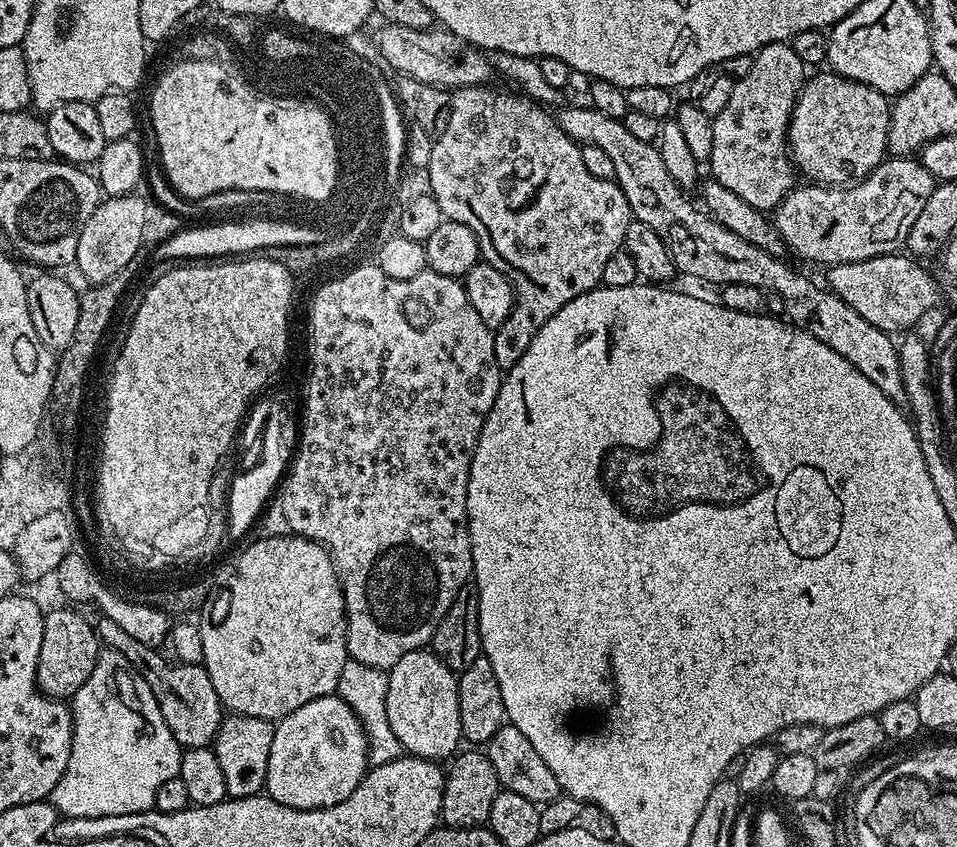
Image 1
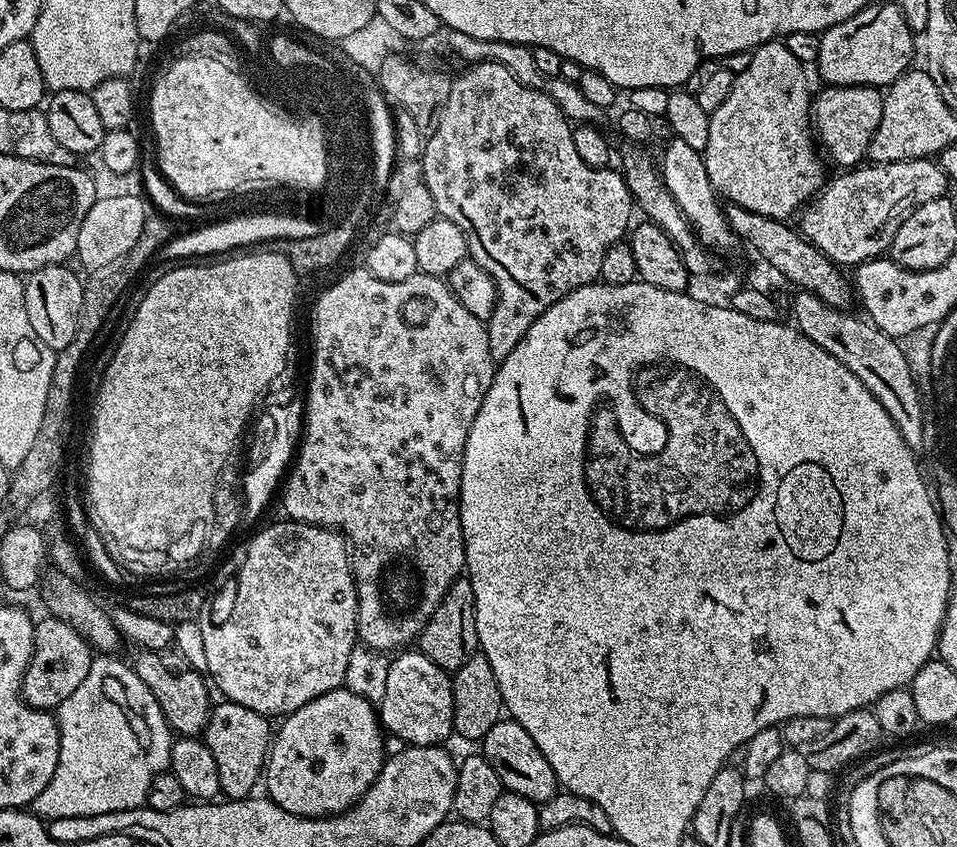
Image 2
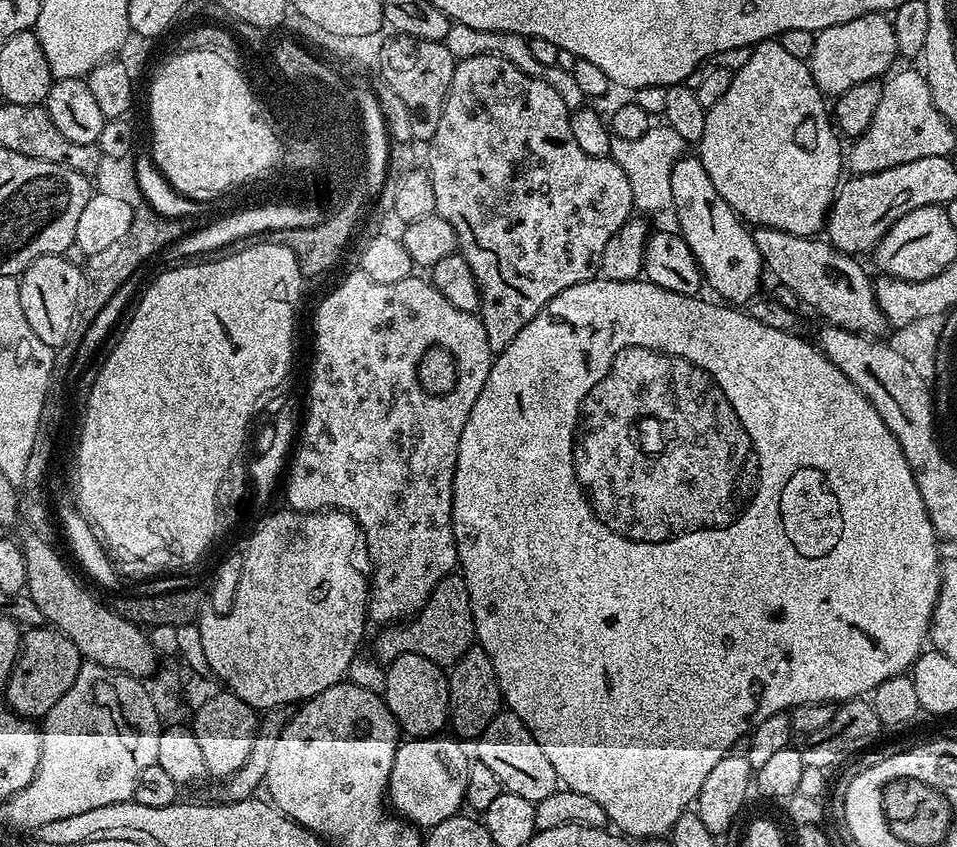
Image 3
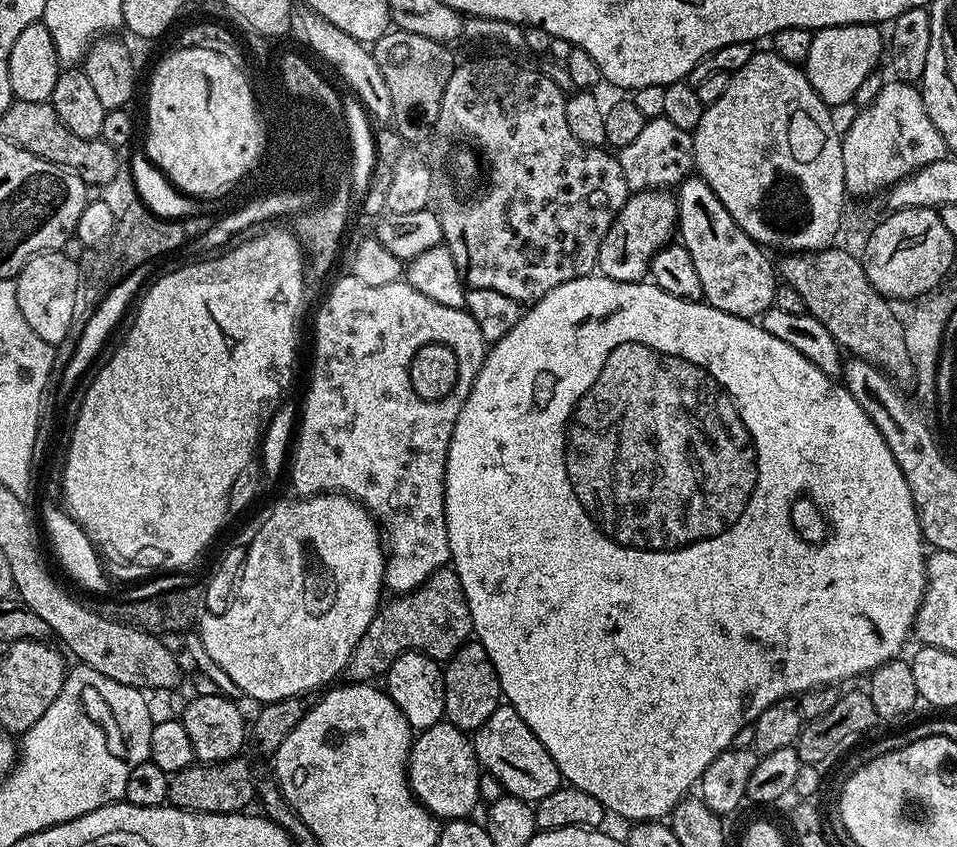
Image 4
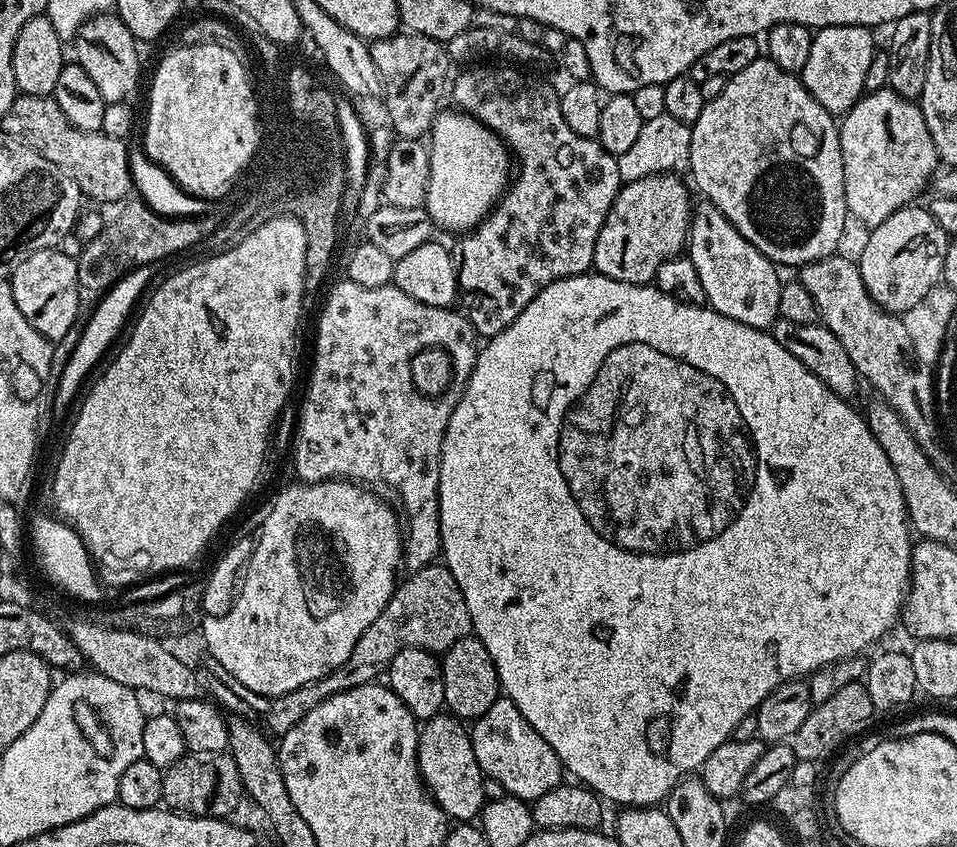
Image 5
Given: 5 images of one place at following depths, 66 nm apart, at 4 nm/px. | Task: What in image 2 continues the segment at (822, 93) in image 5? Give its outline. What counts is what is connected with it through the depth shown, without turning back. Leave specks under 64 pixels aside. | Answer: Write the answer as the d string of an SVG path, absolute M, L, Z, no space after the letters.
M873 2L870 6L860 8L858 14L846 18L846 22L838 22L832 28L825 28L820 36L820 49L815 67L820 68L823 83L828 86L862 86L867 84L873 88L883 89L894 83L904 72L909 71L912 60L912 39L914 33L906 24L899 3L880 4Z

